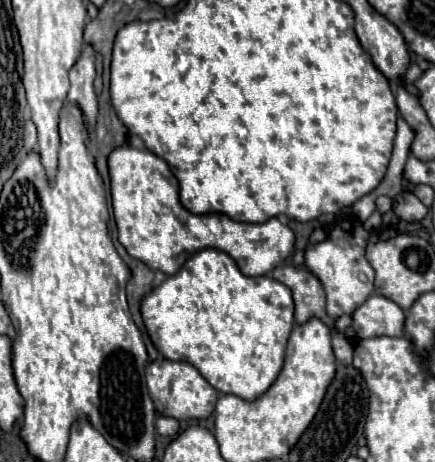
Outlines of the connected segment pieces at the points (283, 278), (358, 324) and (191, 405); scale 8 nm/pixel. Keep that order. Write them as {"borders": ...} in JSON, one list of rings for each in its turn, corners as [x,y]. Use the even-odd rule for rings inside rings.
{"borders":[[[[279,265],[273,271],[273,277],[287,285],[293,293],[295,301],[295,321],[305,323],[311,317],[319,317],[327,325],[333,325],[335,319],[331,319],[325,313],[325,291],[321,281],[305,267],[295,267],[295,265]]],[[[371,295],[355,313],[353,313],[353,331],[359,339],[373,335],[399,337],[405,335],[405,313],[403,309],[387,297]]],[[[159,357],[147,365],[147,387],[155,403],[155,409],[173,419],[207,419],[217,403],[217,391],[205,381],[205,377],[187,361],[169,361]]]]}

